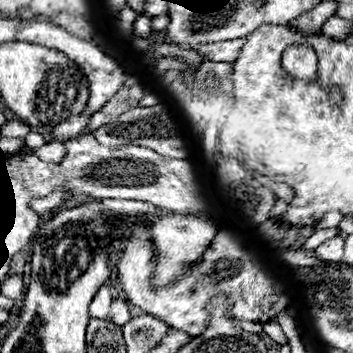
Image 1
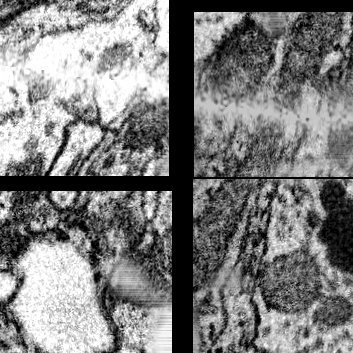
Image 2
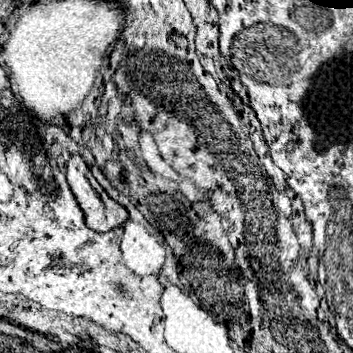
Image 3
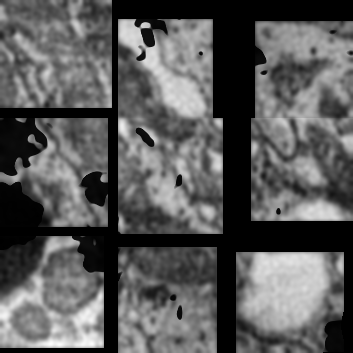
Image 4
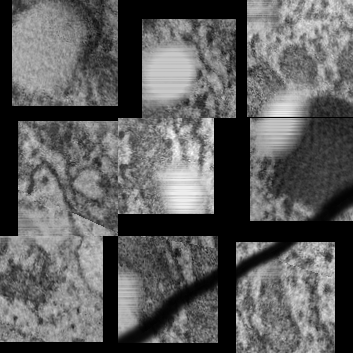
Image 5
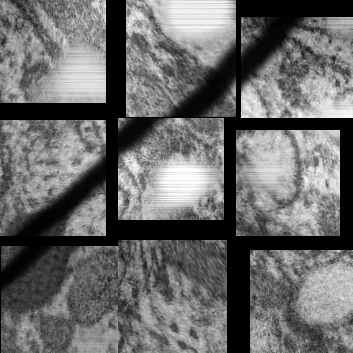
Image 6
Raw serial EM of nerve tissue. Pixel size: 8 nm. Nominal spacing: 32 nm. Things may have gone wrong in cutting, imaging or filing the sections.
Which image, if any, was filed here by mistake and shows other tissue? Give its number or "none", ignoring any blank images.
1

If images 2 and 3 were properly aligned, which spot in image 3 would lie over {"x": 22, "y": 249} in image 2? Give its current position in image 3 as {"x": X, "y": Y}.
{"x": 31, "y": 113}

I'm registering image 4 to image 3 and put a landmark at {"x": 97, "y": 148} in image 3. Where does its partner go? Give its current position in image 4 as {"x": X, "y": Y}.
{"x": 262, "y": 167}

